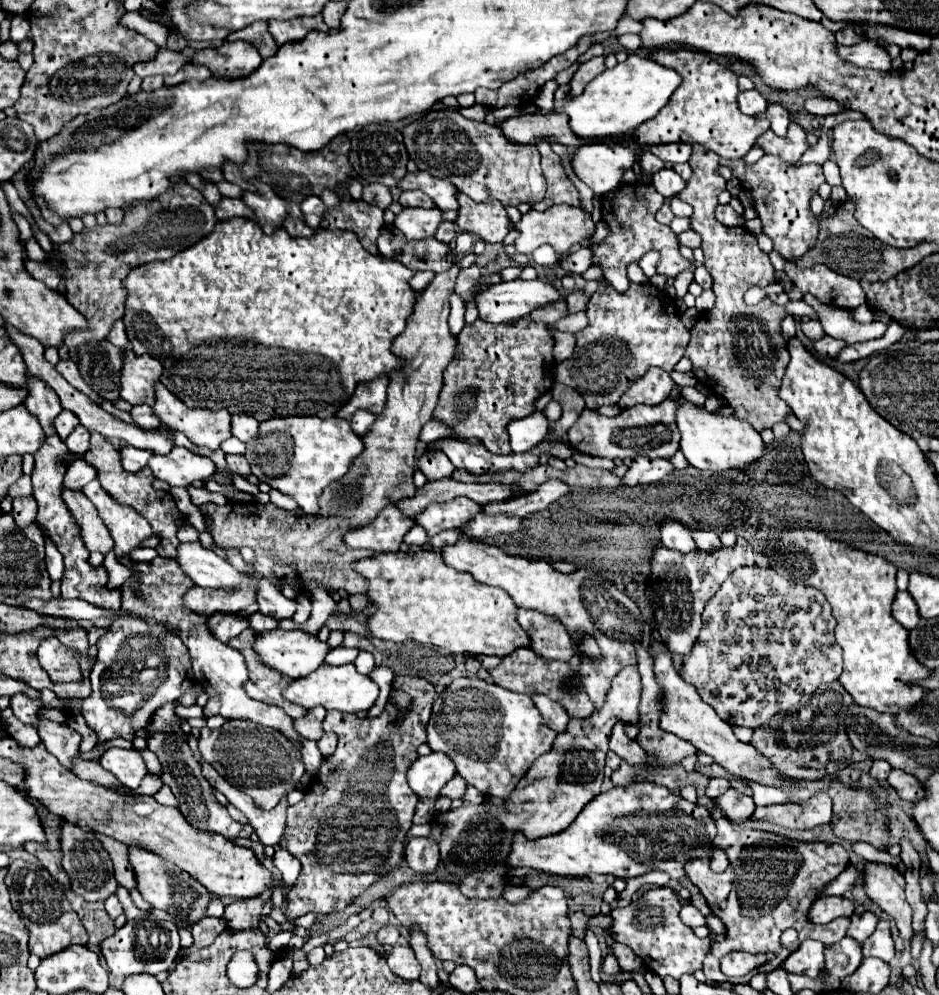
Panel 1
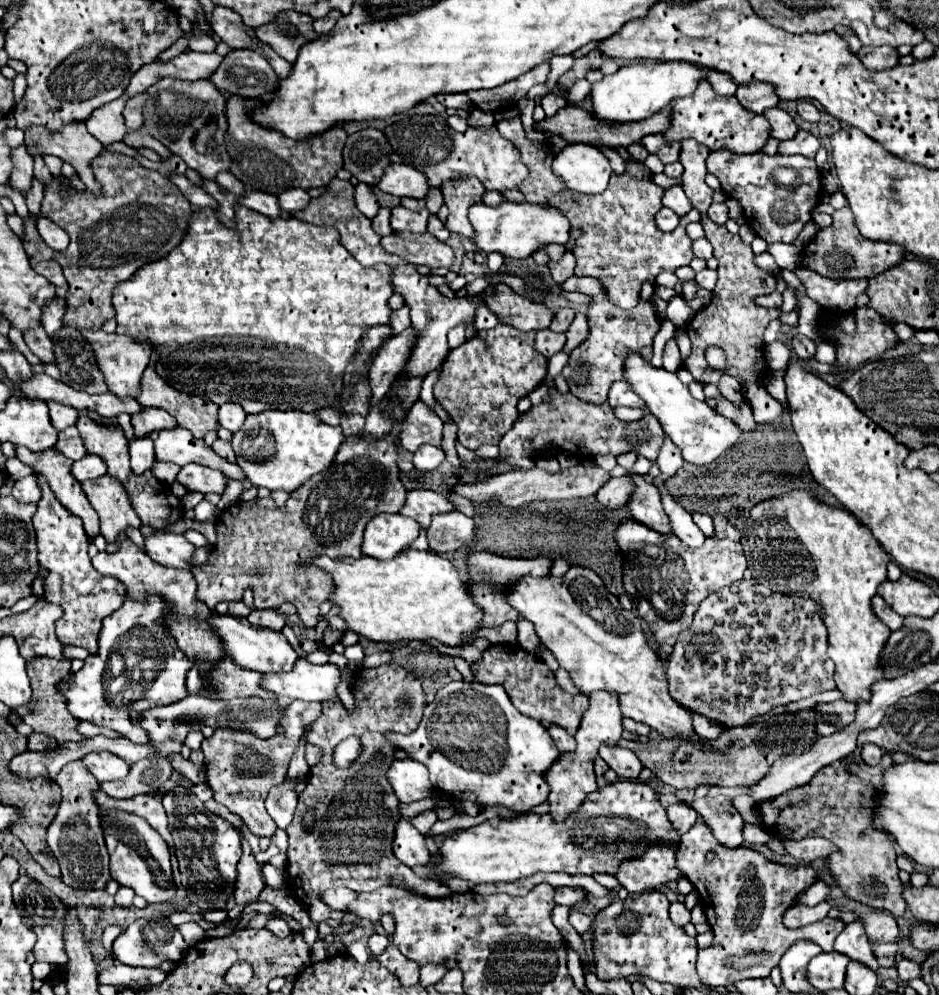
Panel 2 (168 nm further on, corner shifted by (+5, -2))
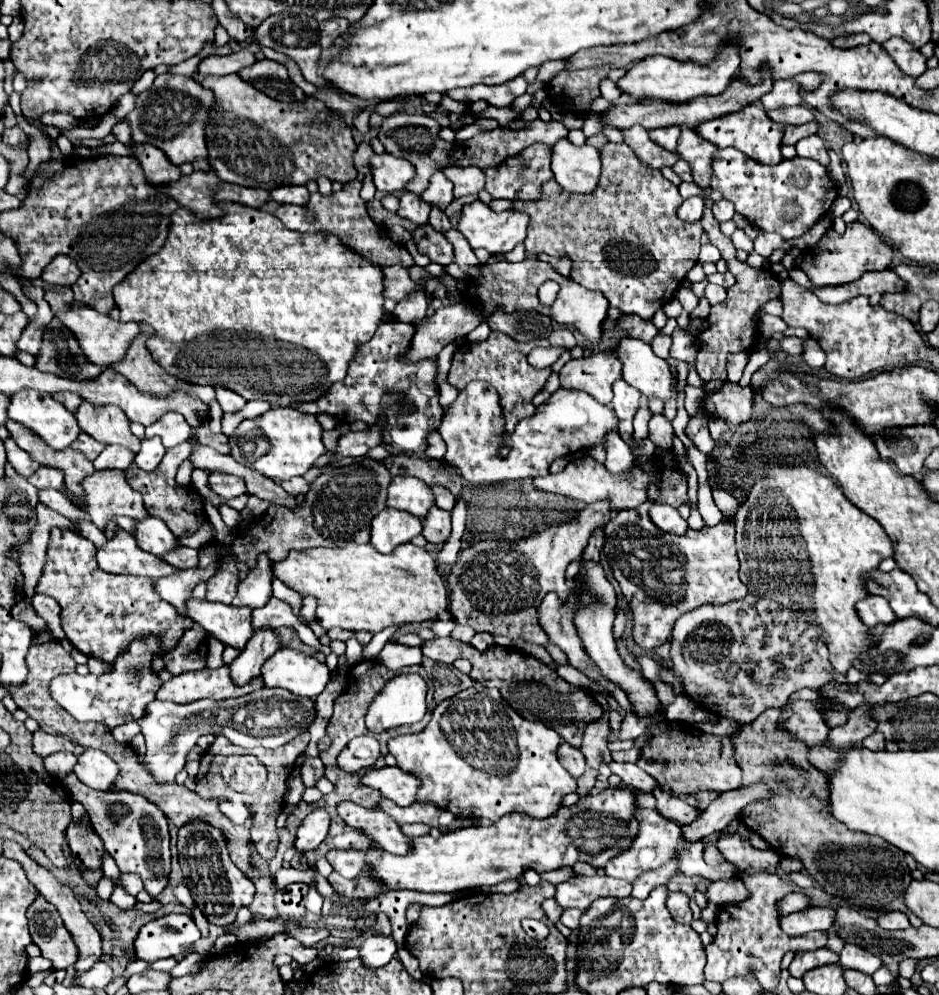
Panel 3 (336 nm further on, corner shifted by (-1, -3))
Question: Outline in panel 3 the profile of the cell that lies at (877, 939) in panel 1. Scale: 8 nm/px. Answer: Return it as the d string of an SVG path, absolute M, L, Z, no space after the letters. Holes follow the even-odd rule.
M891 911L891 913L883 913L877 917L877 923L881 929L907 929L909 927L909 919L905 913L901 911Z

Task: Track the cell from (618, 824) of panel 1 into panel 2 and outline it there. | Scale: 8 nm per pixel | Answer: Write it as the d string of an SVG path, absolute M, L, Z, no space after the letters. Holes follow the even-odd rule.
M613 782L589 794L579 810L571 812L563 822L555 822L551 814L521 814L515 818L491 818L473 828L447 836L439 846L441 858L431 858L429 878L447 884L449 878L461 878L473 884L483 882L515 882L535 872L567 872L567 874L613 874L621 860L641 856L657 838L679 840L677 830L667 820L665 808L659 804L655 790L643 782Z

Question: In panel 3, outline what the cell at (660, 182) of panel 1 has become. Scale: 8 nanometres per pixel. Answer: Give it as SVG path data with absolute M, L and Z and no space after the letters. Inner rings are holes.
M689 197L689 199L685 199L679 205L679 209L677 209L677 217L687 221L687 223L699 221L703 217L703 199L701 197Z

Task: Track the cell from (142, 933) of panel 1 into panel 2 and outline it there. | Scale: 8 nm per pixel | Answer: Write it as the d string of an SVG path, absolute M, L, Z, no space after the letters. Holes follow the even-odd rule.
M141 918L141 920L133 922L113 944L115 958L119 962L129 964L129 966L143 966L143 968L157 968L165 960L179 962L181 956L185 954L185 948L187 948L187 944L185 944L181 932L167 918L151 918L151 920Z

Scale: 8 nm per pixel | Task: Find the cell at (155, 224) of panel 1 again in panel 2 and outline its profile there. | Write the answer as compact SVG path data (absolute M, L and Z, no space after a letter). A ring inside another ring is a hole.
M103 152L91 162L91 168L95 180L101 184L101 194L97 196L89 190L75 190L67 178L67 196L63 196L63 184L57 178L45 186L39 216L49 218L69 234L69 248L63 252L51 250L39 236L37 216L33 214L23 220L25 236L21 238L31 264L41 260L57 260L63 266L69 282L67 314L63 322L75 330L101 328L105 320L113 318L113 286L131 278L131 274L141 266L167 256L167 252L183 240L191 216L191 204L179 188L159 172L143 168L131 156Z

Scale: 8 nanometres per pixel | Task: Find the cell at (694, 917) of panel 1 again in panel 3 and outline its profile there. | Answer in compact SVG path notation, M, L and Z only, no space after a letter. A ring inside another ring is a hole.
M669 893L669 899L667 899L667 907L671 911L671 917L679 923L691 923L693 921L693 915L691 915L691 909L689 909L689 897L683 895L683 893Z

